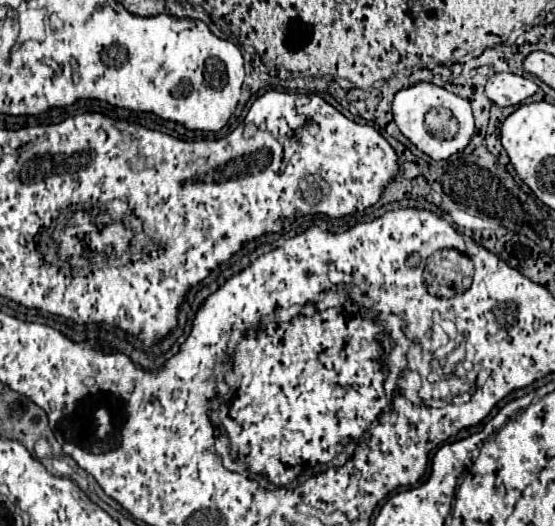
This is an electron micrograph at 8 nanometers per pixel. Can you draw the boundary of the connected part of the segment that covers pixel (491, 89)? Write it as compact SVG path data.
M500 72L494 74L486 84L486 96L498 106L518 106L538 90L532 78Z

